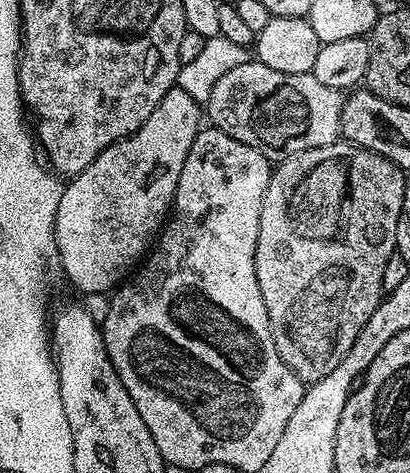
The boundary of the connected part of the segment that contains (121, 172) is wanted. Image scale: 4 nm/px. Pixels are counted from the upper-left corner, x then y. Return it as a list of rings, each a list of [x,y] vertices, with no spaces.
[[[178,86],[173,87],[167,91],[165,98],[161,98],[161,102],[157,102],[153,114],[149,114],[149,118],[145,118],[145,122],[137,131],[110,144],[104,152],[97,154],[97,158],[91,165],[85,170],[81,170],[81,174],[70,177],[66,181],[63,193],[61,194],[61,202],[57,206],[57,218],[55,219],[55,252],[57,253],[57,260],[59,256],[60,262],[63,263],[63,272],[67,275],[68,282],[77,291],[108,291],[107,293],[110,293],[148,255],[153,241],[158,237],[161,229],[164,227],[165,221],[168,219],[169,213],[172,211],[175,202],[175,191],[177,190],[177,178],[181,178],[181,166],[185,166],[185,158],[189,158],[189,150],[193,146],[193,138],[197,138],[197,134],[201,130],[199,116],[201,120],[201,105],[193,98],[189,98],[189,94],[185,94],[185,90],[181,90]]]

